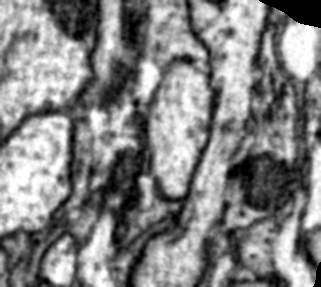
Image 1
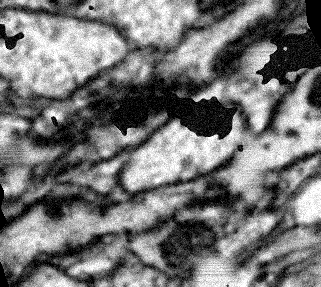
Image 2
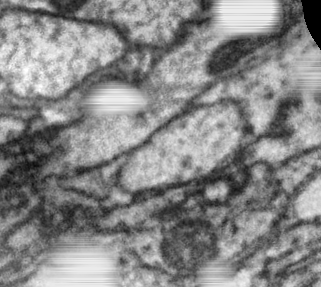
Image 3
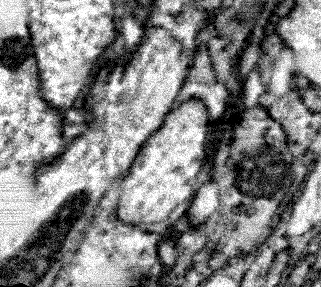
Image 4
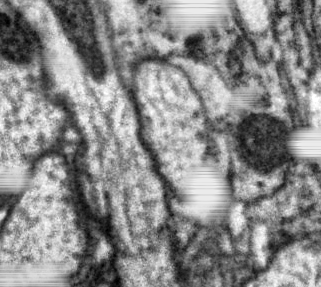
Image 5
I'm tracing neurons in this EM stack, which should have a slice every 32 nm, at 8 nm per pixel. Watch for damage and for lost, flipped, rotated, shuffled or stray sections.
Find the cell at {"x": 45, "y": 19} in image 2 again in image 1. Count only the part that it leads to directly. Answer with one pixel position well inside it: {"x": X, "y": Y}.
{"x": 22, "y": 187}

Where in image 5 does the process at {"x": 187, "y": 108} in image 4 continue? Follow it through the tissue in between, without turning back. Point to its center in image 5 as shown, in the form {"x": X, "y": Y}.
{"x": 174, "y": 126}

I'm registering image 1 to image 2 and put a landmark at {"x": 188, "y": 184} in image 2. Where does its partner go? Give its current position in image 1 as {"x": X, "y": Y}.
{"x": 209, "y": 145}

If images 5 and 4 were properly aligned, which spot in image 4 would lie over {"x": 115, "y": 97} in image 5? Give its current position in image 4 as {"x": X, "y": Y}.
{"x": 104, "y": 177}

